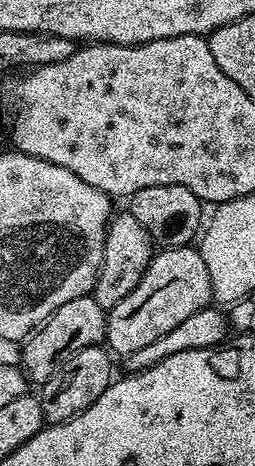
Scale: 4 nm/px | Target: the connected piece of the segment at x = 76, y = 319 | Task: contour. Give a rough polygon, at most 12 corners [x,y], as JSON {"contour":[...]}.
{"contour":[[91,294],[59,306],[24,341],[19,364],[40,386],[105,338]]}

